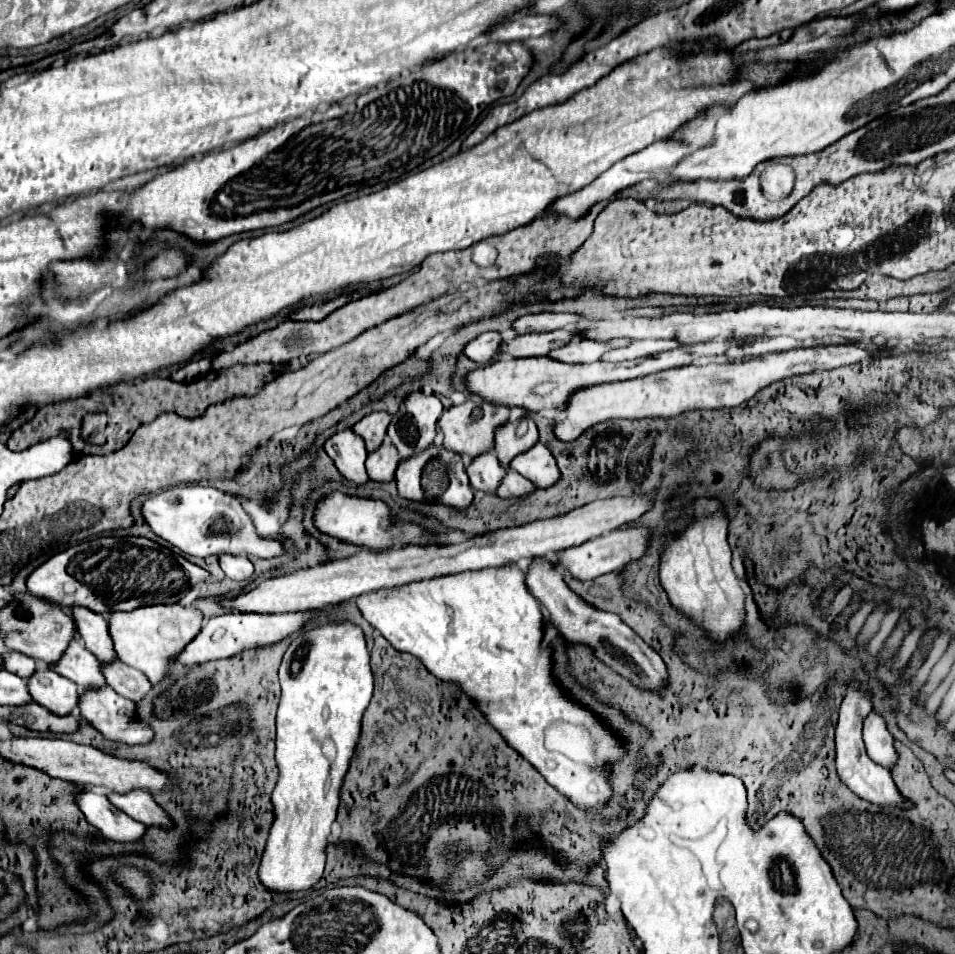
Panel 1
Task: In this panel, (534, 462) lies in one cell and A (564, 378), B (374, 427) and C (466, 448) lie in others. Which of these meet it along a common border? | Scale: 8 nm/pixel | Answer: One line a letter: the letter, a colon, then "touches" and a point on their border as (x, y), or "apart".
A: apart
B: apart
C: apart

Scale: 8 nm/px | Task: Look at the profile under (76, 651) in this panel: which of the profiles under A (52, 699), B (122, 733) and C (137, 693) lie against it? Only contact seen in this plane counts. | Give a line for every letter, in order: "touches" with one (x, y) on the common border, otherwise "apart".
A: touches (66, 677)
B: touches (94, 690)
C: touches (103, 674)

